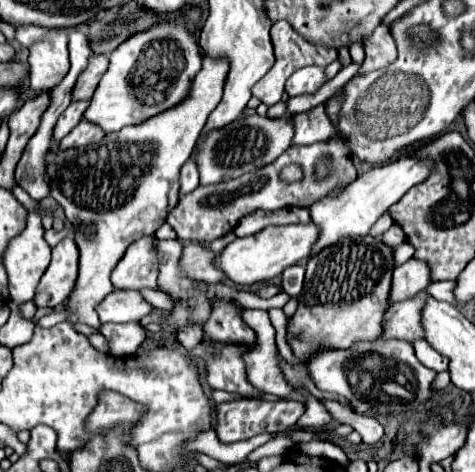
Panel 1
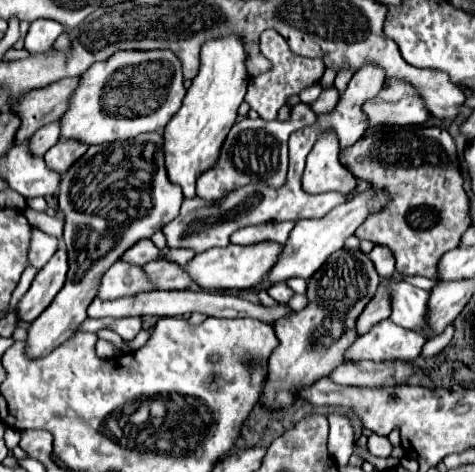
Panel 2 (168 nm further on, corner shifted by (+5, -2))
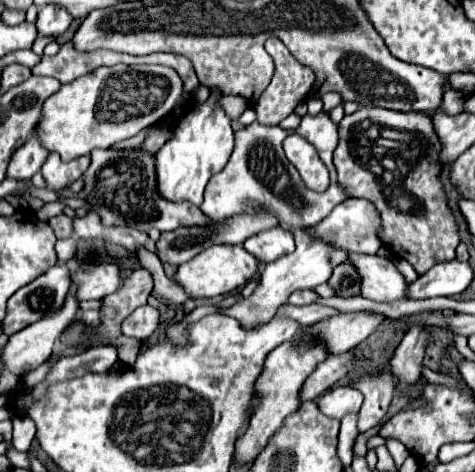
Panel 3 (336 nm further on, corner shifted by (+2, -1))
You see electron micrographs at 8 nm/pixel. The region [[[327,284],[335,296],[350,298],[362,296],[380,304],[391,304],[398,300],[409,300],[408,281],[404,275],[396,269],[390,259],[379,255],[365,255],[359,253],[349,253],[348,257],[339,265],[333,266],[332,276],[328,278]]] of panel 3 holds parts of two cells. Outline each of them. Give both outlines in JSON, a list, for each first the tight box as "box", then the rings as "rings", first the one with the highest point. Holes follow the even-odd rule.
[{"box":[346,253,409,304],"rings":[[[349,253],[346,259],[354,264],[360,274],[362,297],[380,304],[409,300],[408,281],[390,259],[359,253]]]},{"box":[327,259,361,297],"rings":[[[347,259],[333,266],[332,276],[328,278],[327,284],[337,297],[361,296],[360,274],[356,271],[354,264]]]}]

